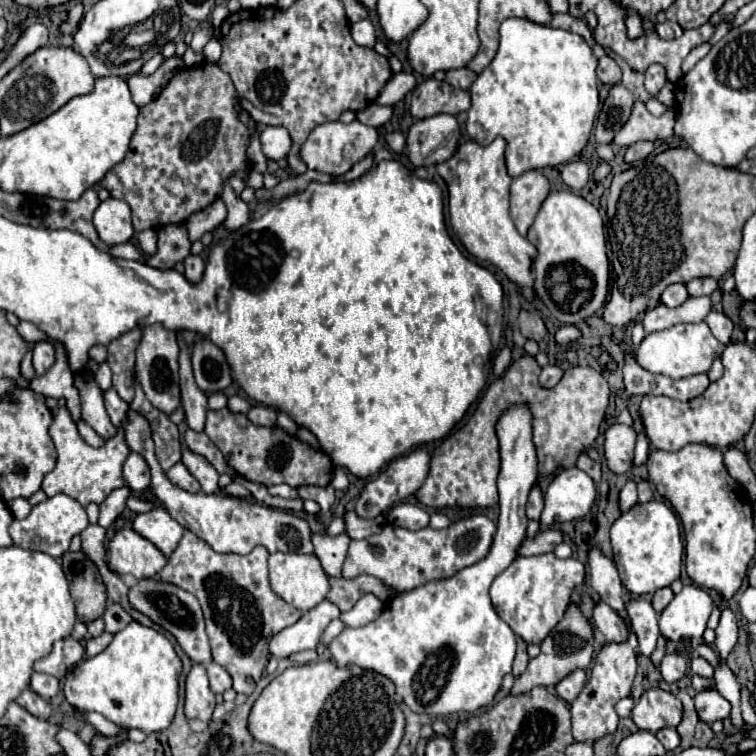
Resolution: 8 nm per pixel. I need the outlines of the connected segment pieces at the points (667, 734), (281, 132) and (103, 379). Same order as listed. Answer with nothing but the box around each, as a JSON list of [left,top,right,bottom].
[[655,728,679,750],[261,126,291,160],[94,362,111,388]]

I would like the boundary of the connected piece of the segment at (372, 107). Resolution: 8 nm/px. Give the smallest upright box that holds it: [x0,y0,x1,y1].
[355,104,394,126]

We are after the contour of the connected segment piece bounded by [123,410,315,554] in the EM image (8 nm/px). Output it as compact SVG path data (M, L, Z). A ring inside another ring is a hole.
M135 410L127 412L127 418L123 422L123 430L125 430L125 440L127 446L133 452L139 452L149 468L151 468L151 494L165 504L167 512L187 530L191 530L197 538L201 538L203 542L207 542L215 552L235 552L235 554L249 554L255 546L265 546L271 554L275 550L285 552L285 554L315 554L313 542L311 542L311 526L305 518L295 516L295 512L291 510L279 510L279 508L269 508L269 506L261 506L257 502L249 502L249 500L241 500L241 498L233 498L233 496L225 496L225 494L205 494L205 492L185 492L177 486L173 486L165 472L161 470L159 462L155 460L155 452L153 452L153 438L151 438L151 430L149 430L149 422L145 416L141 416Z

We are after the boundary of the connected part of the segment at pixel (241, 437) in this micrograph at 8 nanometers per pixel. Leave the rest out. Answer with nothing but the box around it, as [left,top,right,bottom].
[205,408,333,488]

